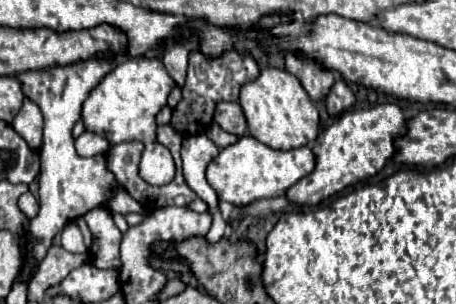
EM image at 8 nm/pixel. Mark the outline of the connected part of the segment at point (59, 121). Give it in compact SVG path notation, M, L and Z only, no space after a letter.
M95 58L87 62L77 62L63 68L51 68L47 72L23 72L17 76L23 84L23 92L31 98L45 116L45 130L43 130L43 146L39 150L40 172L39 198L41 210L31 220L29 232L37 238L33 246L33 256L37 262L43 260L47 248L53 242L53 236L71 220L83 216L91 208L103 206L107 198L111 198L111 186L119 186L115 176L107 170L105 156L91 156L81 158L73 146L73 126L81 118L81 104L85 102L87 94L101 82L101 78L117 66L117 60L109 58Z

